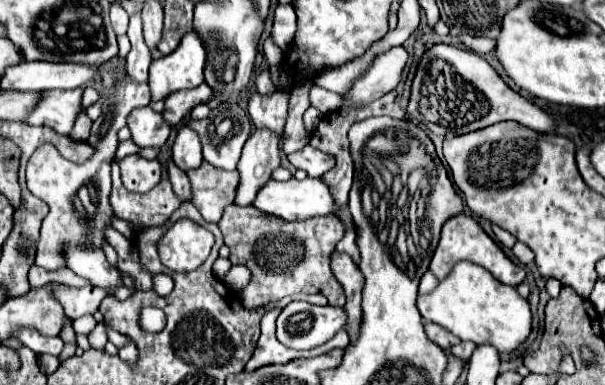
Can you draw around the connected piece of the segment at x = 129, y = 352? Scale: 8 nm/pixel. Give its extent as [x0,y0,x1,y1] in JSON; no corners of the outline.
[119,340,137,364]

